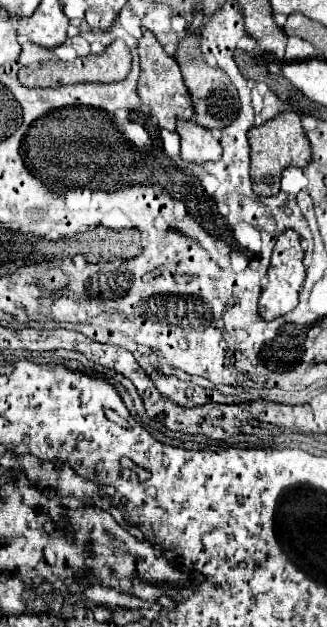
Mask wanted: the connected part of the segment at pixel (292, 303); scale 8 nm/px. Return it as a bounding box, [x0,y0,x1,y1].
[259,230,307,320]

